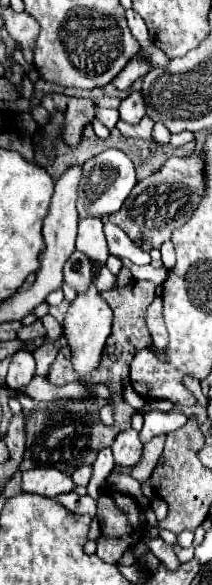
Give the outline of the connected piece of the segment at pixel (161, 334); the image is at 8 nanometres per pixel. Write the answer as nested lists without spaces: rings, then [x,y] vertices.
[[[155,298],[153,304],[149,306],[147,310],[147,326],[151,330],[151,336],[153,336],[153,342],[157,348],[167,348],[167,342],[169,342],[169,334],[167,334],[167,328],[165,328],[165,322],[163,322],[163,302],[161,298]]]

